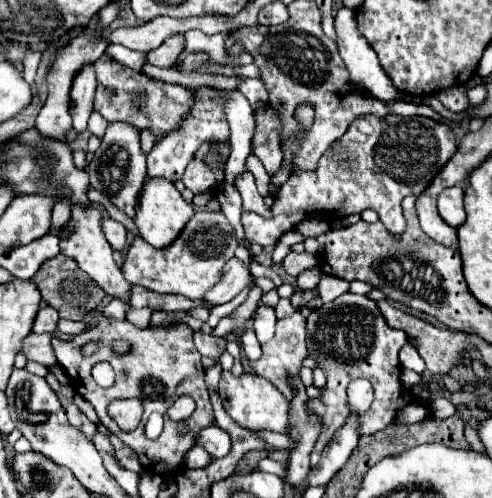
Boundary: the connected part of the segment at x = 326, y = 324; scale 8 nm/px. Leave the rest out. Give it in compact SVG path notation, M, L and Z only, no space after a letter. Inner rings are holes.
M354 293L340 295L336 301L322 305L318 309L318 317L316 317L316 311L310 313L308 333L310 333L308 335L310 347L316 351L318 367L328 377L328 383L324 387L322 397L310 401L310 409L314 413L318 413L318 417L324 421L324 429L318 437L314 451L312 451L312 467L314 467L320 459L324 445L346 423L346 417L350 415L346 389L348 389L348 383L352 379L366 377L374 387L374 403L366 413L360 415L360 421L358 421L360 437L372 435L372 433L384 429L386 425L390 425L390 421L394 421L396 415L406 405L414 403L416 399L414 399L414 395L408 395L408 391L400 383L400 369L402 367L398 361L398 351L402 349L402 345L408 343L408 337L404 331L396 331L396 329L390 329L386 325L382 313L378 311L378 307L372 299L362 297L362 295L354 295ZM316 331L318 331L318 347L314 345L316 343Z

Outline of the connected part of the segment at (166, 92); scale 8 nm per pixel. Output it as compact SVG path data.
M100 57L94 63L94 69L98 81L94 109L108 123L122 121L134 125L138 131L150 129L156 139L162 139L166 133L178 129L178 125L182 125L182 121L186 119L186 113L190 113L190 97L194 97L194 89L150 79L144 73L134 71L120 63L112 63L106 57Z

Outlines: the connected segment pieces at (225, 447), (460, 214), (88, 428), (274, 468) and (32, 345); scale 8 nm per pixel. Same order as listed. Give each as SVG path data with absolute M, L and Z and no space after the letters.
M210 425L206 429L202 429L198 433L198 439L196 439L198 445L202 445L212 457L226 457L230 453L230 447L232 447L232 441L230 441L230 435L226 431L222 431L218 425Z
M454 185L450 189L444 189L440 193L440 199L438 199L438 211L442 215L442 219L458 229L464 219L466 219L466 211L464 211L464 189L460 185Z
M58 395L58 399L60 399L60 403L62 403L62 407L64 407L66 415L68 415L70 425L74 425L74 427L76 427L76 429L80 429L82 433L86 433L86 437L88 437L88 439L92 439L92 435L98 431L98 427L96 427L94 423L90 423L90 421L88 421L88 417L86 417L78 407L76 407L74 399L62 397L62 395Z
M262 459L260 463L258 463L258 467L262 469L262 471L266 471L266 473L274 473L274 475L278 475L280 479L284 479L286 481L286 469L284 467L280 467L280 463L276 463L276 461L272 461L272 459Z
M30 333L24 339L24 349L22 349L24 355L26 355L26 359L36 361L36 363L42 363L46 367L54 365L56 363L56 357L54 357L50 339L52 339L52 335L36 335L36 333Z

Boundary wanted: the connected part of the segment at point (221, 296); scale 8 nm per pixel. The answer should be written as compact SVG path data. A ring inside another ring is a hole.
M232 257L222 269L222 277L220 277L218 285L214 285L214 289L210 289L210 293L206 293L206 297L202 297L202 301L208 305L208 309L228 303L248 285L248 281L250 281L248 269L236 257Z

